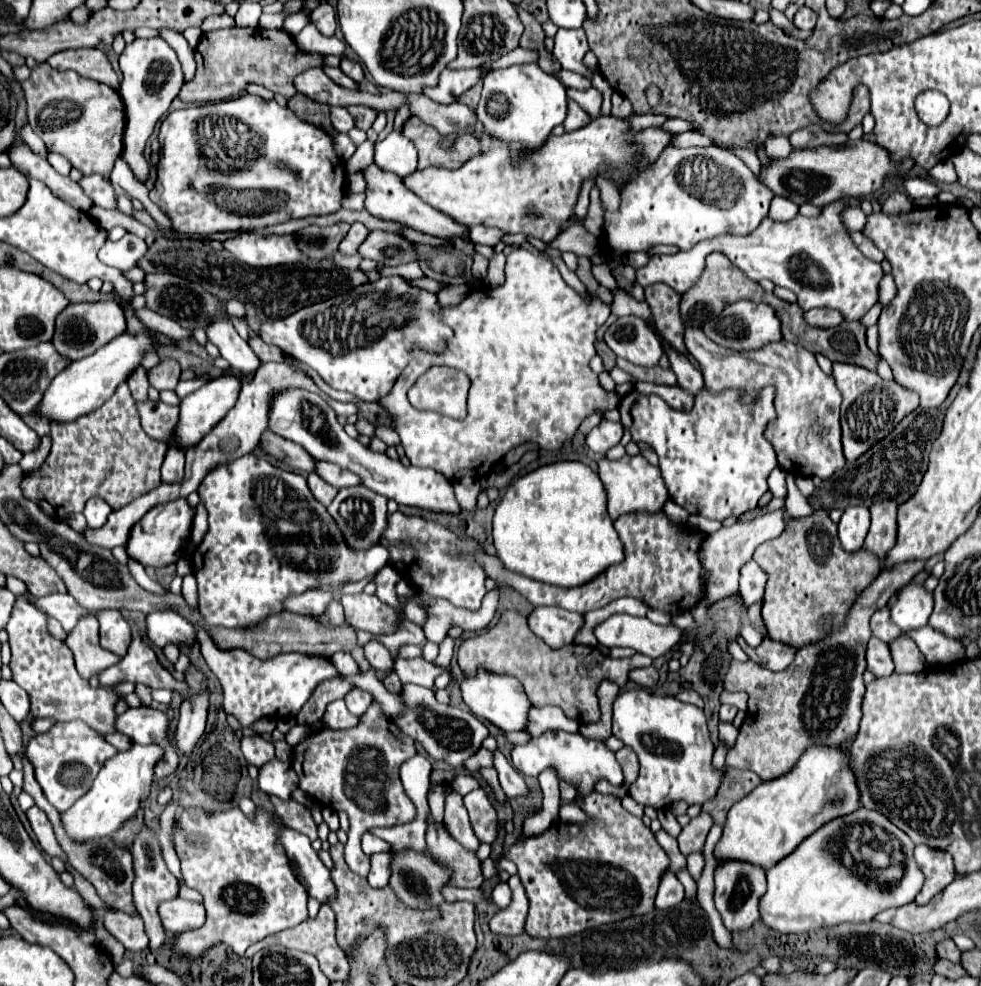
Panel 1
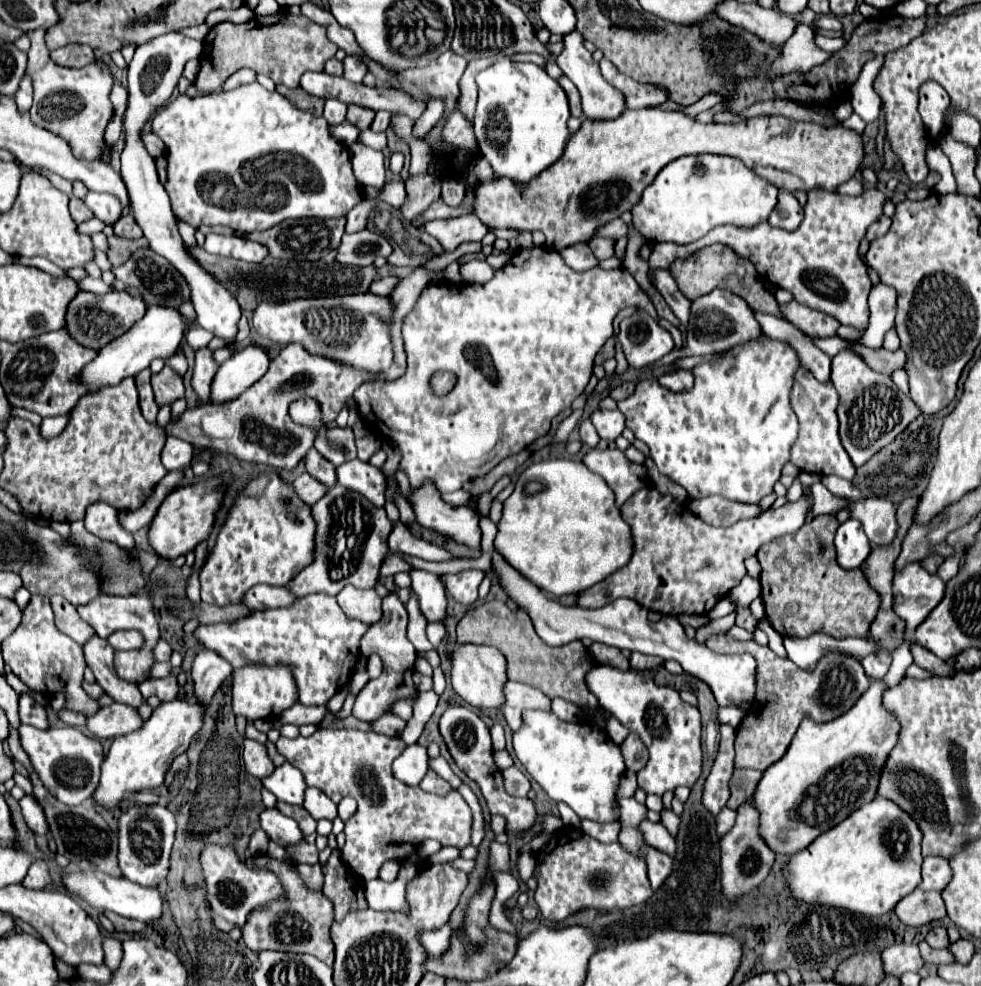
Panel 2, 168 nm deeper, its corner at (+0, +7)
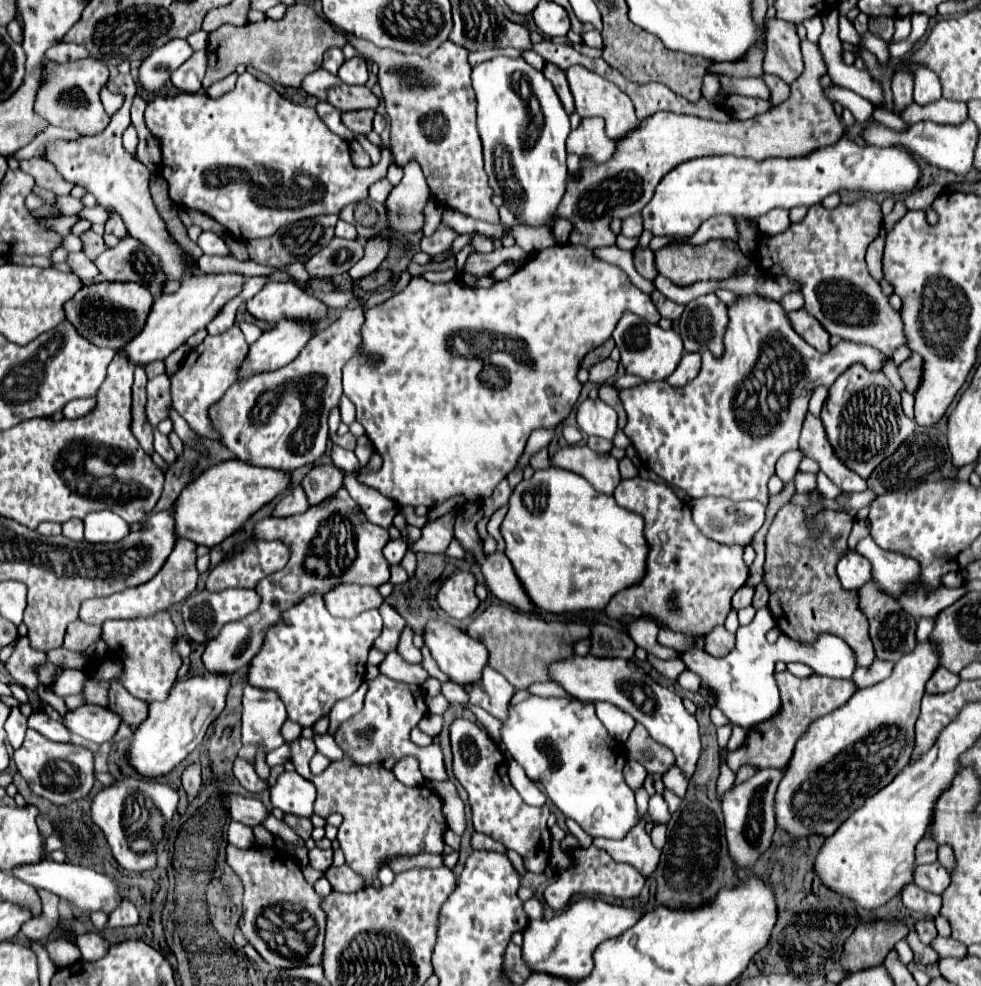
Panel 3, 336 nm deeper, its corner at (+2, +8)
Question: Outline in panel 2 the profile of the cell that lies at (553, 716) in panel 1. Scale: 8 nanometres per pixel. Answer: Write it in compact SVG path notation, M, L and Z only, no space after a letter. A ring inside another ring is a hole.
M509 681L505 685L505 699L507 701L501 707L501 711L505 713L505 719L513 731L519 731L519 727L523 727L525 709L551 711L551 699L543 691L539 691L531 685Z

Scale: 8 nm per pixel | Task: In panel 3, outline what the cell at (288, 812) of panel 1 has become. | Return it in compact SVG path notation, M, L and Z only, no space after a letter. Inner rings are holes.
M285 814L285 822L287 822L303 840L309 840L309 838L311 838L313 824L311 824L309 818L295 818L293 814Z

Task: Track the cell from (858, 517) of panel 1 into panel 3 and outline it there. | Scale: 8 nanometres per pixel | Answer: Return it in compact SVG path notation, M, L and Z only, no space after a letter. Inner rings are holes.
M849 550L837 564L837 576L845 590L861 590L871 582L871 566L861 554Z

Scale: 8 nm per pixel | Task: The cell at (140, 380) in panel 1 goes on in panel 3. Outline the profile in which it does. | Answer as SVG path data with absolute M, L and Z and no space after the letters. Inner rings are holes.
M143 366L135 368L135 382L133 382L133 436L141 444L147 454L153 454L153 428L145 420L145 384L147 376Z

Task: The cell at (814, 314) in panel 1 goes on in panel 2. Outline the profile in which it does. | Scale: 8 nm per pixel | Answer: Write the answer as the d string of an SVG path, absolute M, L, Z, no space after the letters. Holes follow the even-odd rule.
M787 303L781 305L783 315L793 323L799 331L813 337L833 337L837 333L839 323L831 319L831 315L823 315L821 311L811 311L811 307L803 307L801 303Z

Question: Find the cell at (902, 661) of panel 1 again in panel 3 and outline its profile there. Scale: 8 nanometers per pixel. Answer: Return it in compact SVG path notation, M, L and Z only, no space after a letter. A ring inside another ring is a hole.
M943 666L937 668L937 672L931 676L931 680L927 682L927 692L931 694L943 694L943 692L949 692L953 690L957 684L959 684L959 676L957 674L951 674L949 670L945 670Z

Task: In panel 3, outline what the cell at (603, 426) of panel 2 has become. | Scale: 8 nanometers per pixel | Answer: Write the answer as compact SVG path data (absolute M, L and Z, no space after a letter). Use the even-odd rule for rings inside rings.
M585 400L577 408L577 424L579 430L587 436L599 436L613 440L617 430L617 414L611 406L601 400Z

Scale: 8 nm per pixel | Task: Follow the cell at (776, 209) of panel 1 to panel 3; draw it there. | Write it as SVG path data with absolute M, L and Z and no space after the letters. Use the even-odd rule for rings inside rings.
M771 210L769 214L761 216L759 220L759 230L767 236L775 236L781 234L789 228L789 210Z

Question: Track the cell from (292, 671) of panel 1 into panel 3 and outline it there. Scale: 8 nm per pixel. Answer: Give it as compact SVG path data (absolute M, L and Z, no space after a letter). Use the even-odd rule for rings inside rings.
M247 686L243 692L241 742L263 746L265 754L279 748L285 740L281 728L287 720L285 704L273 692Z

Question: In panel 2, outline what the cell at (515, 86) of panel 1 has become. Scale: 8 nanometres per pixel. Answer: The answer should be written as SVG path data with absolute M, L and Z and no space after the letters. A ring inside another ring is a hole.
M501 59L487 69L483 69L477 75L479 85L479 101L475 111L475 137L479 143L481 155L491 163L495 175L511 177L519 183L527 183L539 171L547 169L551 163L555 163L567 143L569 131L567 131L567 119L569 119L569 105L567 95L563 87L551 79L545 69L537 67L535 63L521 63L513 59Z

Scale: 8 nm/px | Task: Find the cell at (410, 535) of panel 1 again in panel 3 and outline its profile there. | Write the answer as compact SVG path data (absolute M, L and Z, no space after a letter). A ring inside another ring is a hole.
M455 572L451 574L437 592L439 606L457 620L471 616L477 606L479 598L475 594L475 578L471 572Z

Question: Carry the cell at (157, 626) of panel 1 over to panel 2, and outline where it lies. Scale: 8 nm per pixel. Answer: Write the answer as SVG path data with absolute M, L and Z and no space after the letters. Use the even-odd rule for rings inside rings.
M313 593L297 599L291 607L283 609L265 609L255 611L249 617L243 617L235 623L217 623L217 625L199 625L193 635L197 637L203 649L215 651L225 661L229 661L235 669L243 667L251 661L273 665L273 663L287 663L293 669L297 687L299 687L299 703L301 705L325 705L343 685L349 683L353 669L359 657L359 639L367 631L367 625L355 619L349 619L335 597L325 593Z

